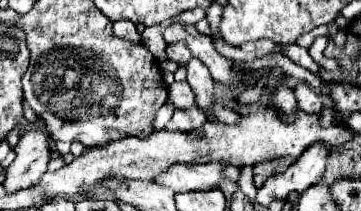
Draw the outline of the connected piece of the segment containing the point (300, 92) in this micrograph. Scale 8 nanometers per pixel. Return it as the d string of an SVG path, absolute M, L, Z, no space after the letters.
M297 82L295 94L297 94L297 100L301 102L301 110L305 110L305 112L319 112L321 110L323 102L319 100L319 94L309 88L307 82Z

